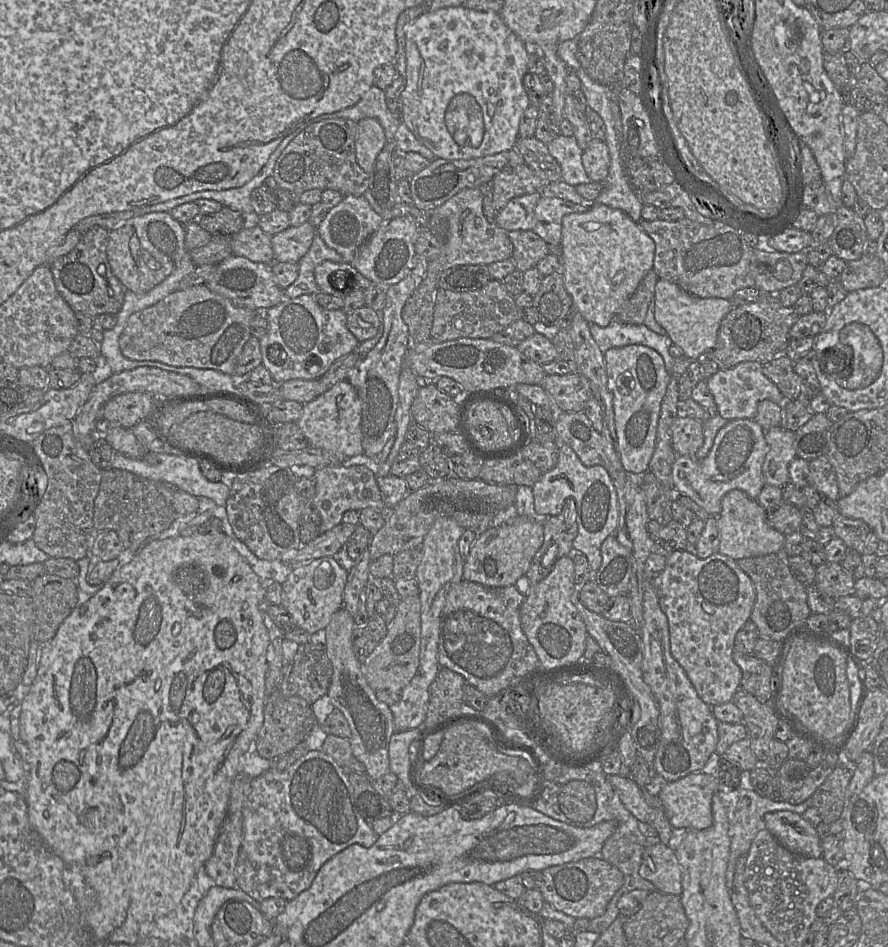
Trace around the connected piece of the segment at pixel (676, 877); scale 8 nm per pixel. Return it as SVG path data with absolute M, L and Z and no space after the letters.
M660 842L645 848L642 855L639 874L644 879L652 882L657 891L679 896L682 893L682 870L676 858L675 851L667 844Z

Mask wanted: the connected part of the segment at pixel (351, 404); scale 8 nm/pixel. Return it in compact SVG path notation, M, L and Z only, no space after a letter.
M347 380L337 382L312 401L303 404L302 415L296 423L309 447L326 450L346 460L363 453L361 401L355 388Z

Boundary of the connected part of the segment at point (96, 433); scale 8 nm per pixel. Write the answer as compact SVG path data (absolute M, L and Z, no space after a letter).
M103 418L98 419L95 430L91 433L92 441L104 439L111 448L130 458L141 458L145 447L137 440L131 428L112 425Z

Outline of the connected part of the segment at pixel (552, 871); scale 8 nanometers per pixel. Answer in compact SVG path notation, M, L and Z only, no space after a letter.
M601 857L550 866L542 873L543 884L539 890L547 903L567 915L590 920L604 914L609 901L624 883L622 872Z

